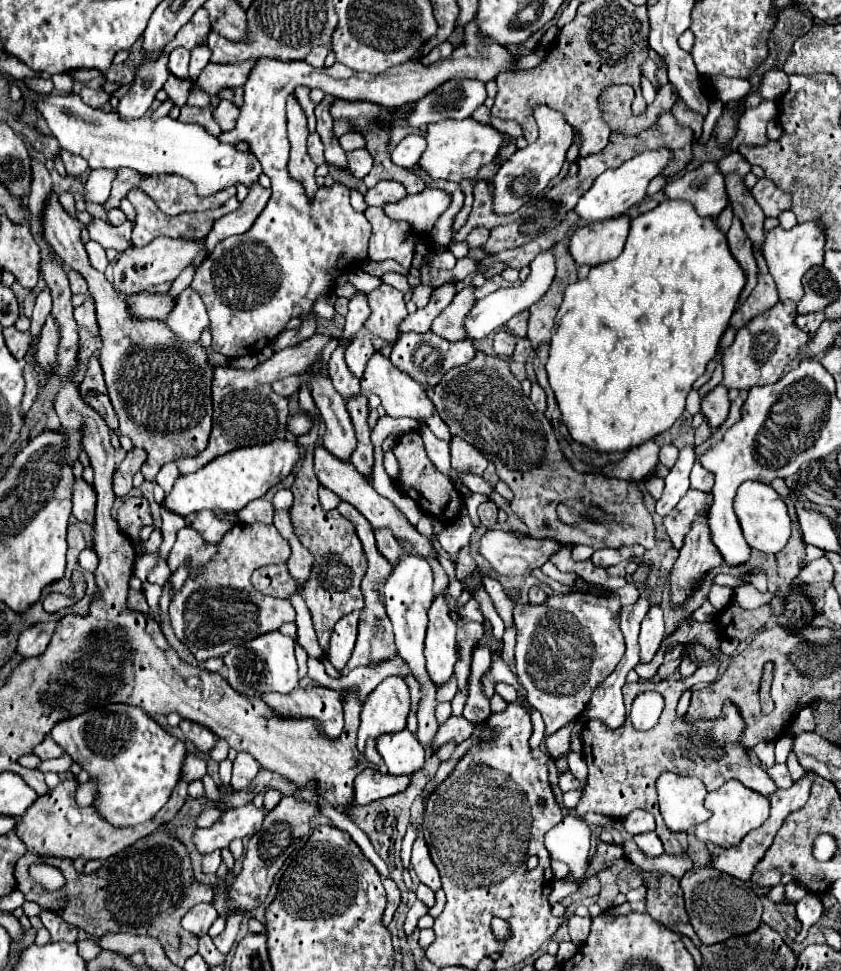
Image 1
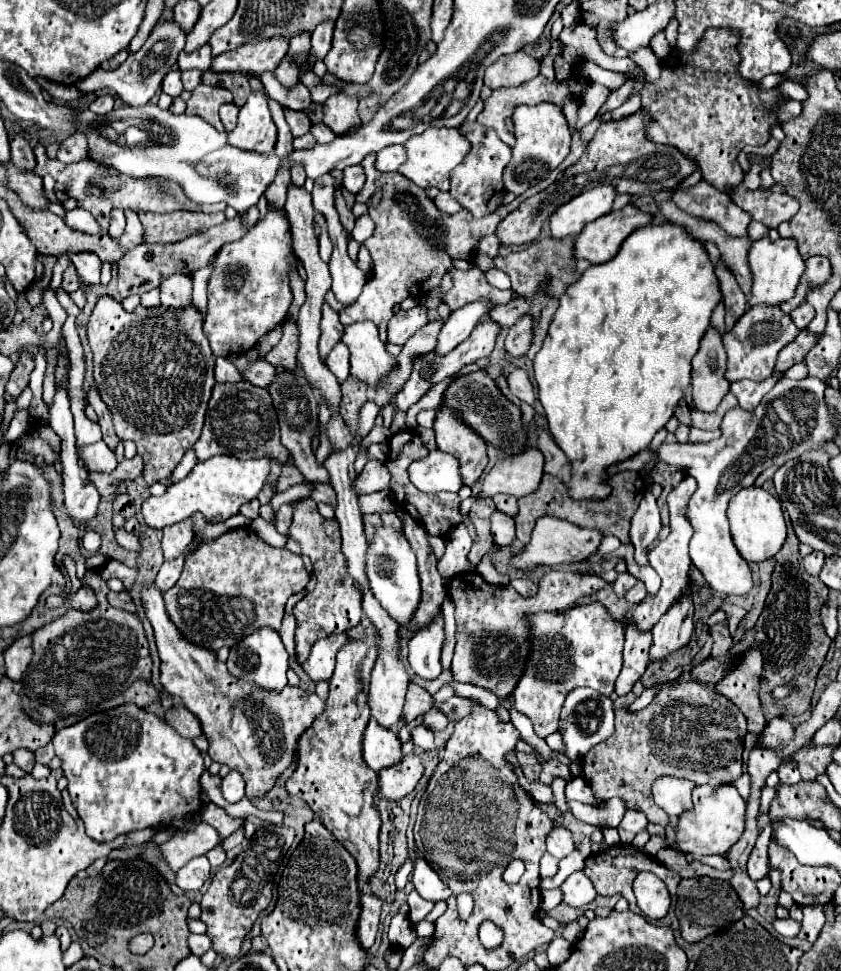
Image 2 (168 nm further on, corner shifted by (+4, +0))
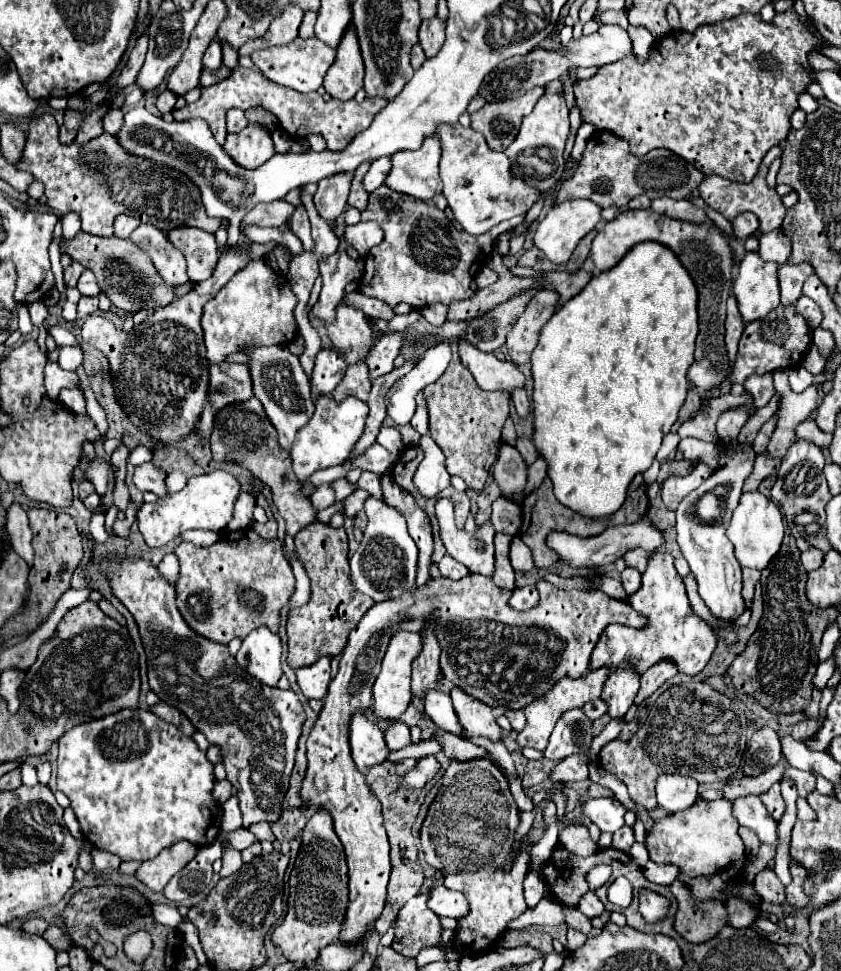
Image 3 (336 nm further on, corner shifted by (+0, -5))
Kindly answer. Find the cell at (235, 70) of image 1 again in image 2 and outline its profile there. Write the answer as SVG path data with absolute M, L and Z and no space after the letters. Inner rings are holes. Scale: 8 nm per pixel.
M267 38L263 42L245 44L227 54L213 58L215 72L241 72L259 76L265 70L275 70L289 50L289 38Z

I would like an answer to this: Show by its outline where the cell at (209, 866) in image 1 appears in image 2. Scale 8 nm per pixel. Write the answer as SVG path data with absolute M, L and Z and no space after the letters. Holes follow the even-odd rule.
M197 856L177 872L175 884L181 890L199 890L209 880L209 870L211 870L209 860L205 856Z

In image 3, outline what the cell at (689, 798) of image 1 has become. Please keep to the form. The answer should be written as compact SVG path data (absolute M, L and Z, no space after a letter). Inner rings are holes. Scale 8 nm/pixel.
M661 775L661 779L657 779L657 803L667 813L681 811L697 801L697 787L699 783L693 777Z

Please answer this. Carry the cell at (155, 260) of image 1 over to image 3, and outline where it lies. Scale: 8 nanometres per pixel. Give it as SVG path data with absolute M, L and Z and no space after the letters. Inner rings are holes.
M273 201L273 203L263 203L253 207L245 219L241 221L241 235L245 237L245 229L247 225L259 225L259 227L279 227L281 223L285 223L287 219L291 219L293 215L293 205L289 205L287 201Z

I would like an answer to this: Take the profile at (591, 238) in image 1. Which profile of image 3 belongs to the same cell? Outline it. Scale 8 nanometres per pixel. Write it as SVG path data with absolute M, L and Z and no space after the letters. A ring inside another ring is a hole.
M623 211L617 219L605 223L605 227L595 235L591 247L591 259L599 271L607 271L621 261L621 257L641 241L659 241L675 251L687 271L693 275L695 285L699 289L699 335L697 335L697 349L695 349L695 363L689 369L691 385L707 393L711 389L721 387L731 371L731 361L725 347L725 301L731 295L733 285L733 263L731 251L725 243L723 235L715 229L705 225L693 225L685 221L677 221L665 215L657 215L655 211Z

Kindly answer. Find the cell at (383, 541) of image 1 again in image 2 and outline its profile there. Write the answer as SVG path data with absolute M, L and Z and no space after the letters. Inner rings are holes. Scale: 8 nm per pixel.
M363 514L363 518L365 518L365 536L367 536L367 540L371 540L375 528L381 524L381 518L379 518L379 514Z

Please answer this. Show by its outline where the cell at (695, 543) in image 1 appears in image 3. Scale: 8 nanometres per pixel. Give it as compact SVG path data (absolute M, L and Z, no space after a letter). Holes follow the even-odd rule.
M661 659L655 665L651 665L643 675L641 675L641 689L635 697L635 703L639 705L643 699L647 699L653 691L657 691L667 679L671 679L677 673L677 665L671 659Z

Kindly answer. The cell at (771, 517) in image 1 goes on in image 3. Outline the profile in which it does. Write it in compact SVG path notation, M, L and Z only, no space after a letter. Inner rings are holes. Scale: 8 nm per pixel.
M759 491L743 493L737 509L733 511L731 523L727 527L727 537L735 545L735 557L737 557L739 565L763 571L763 567L767 567L769 561L781 549L783 535L785 535L785 523L783 523L781 509Z

